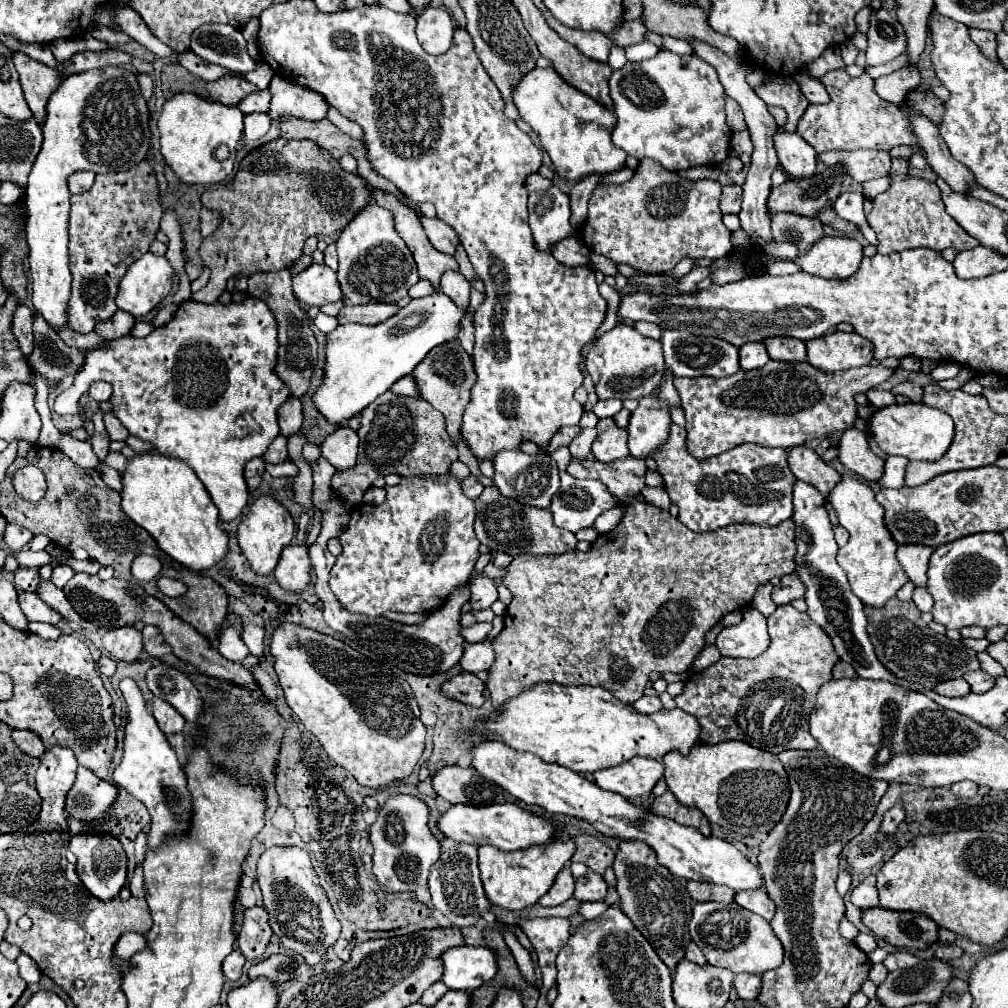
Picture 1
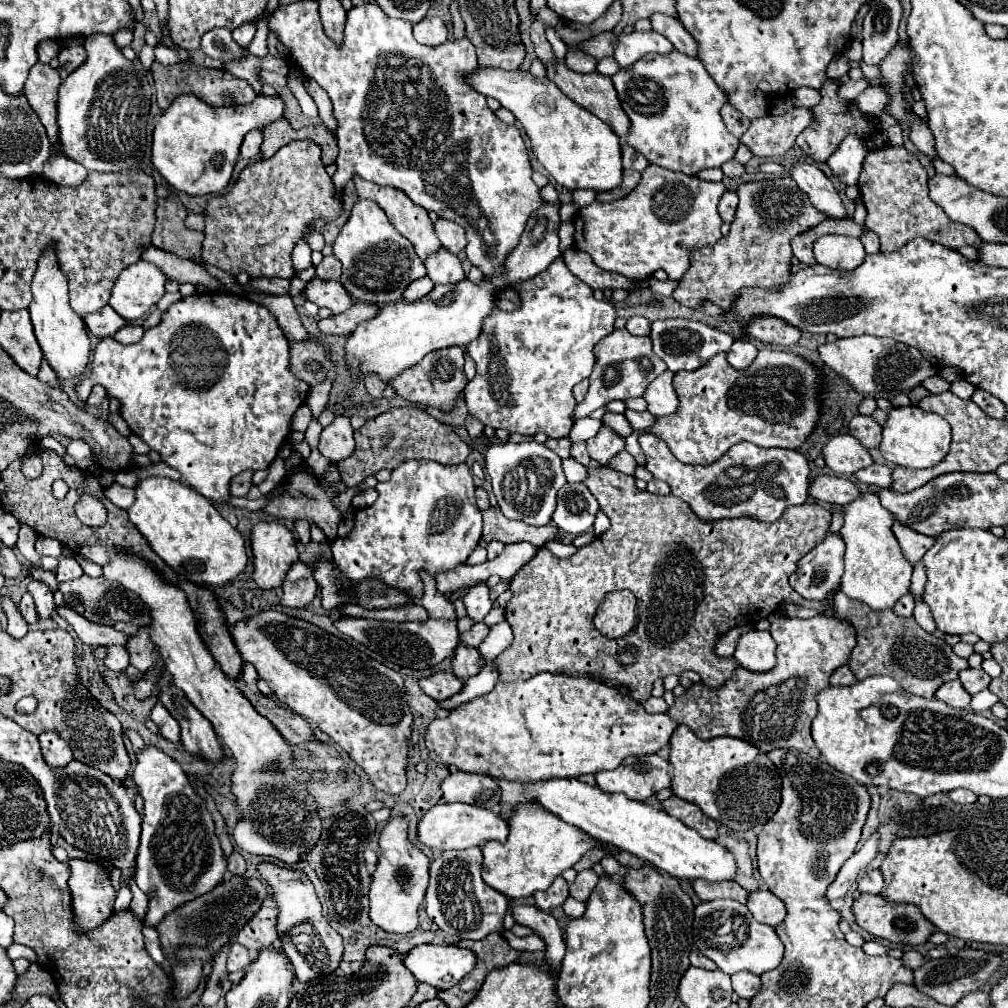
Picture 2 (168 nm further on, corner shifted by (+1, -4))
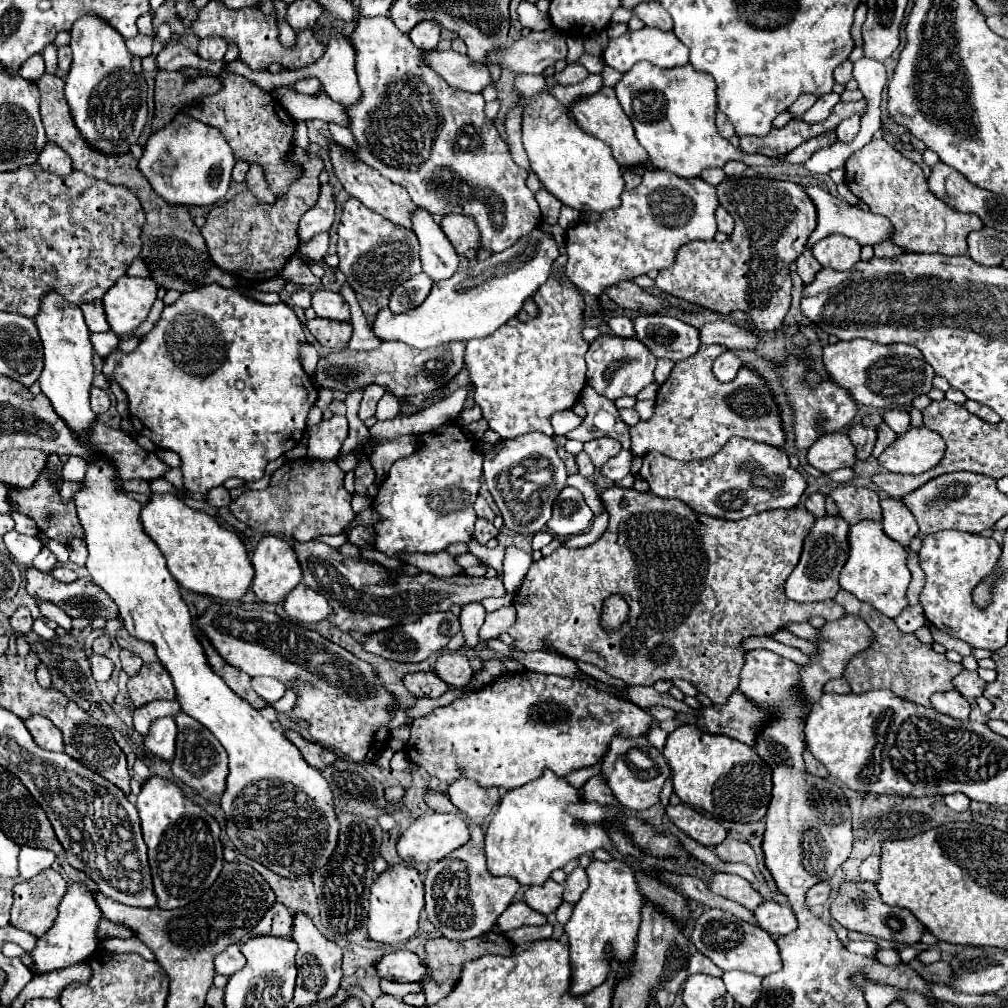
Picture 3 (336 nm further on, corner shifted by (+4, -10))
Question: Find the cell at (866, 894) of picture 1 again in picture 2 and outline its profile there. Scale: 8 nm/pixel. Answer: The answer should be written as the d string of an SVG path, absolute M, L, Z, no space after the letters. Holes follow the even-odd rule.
M870 870L858 878L858 892L860 894L880 894L882 886L884 886L884 880L882 880L880 870Z

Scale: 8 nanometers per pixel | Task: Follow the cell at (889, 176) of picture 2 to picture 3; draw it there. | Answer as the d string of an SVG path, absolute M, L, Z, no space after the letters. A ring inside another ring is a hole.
M873 138L861 150L853 152L845 164L845 184L873 214L883 214L891 220L895 228L893 242L907 252L939 252L949 256L967 254L969 232L983 228L979 216L957 212L955 208L949 208L949 204L943 204L941 198L933 196L921 168L885 140Z

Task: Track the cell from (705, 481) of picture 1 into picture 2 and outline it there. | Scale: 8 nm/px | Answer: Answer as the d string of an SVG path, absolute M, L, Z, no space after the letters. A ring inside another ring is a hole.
M642 434L638 438L646 456L646 468L656 480L670 484L672 494L690 506L690 510L702 522L756 518L760 522L776 522L782 518L788 506L800 506L808 502L808 460L796 450L760 448L750 442L732 446L722 458L708 466L682 464L654 434Z

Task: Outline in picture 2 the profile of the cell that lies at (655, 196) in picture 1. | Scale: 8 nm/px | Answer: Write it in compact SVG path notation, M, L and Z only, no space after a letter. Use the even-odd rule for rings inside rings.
M650 164L628 196L614 202L592 202L578 210L574 246L588 252L602 270L632 280L644 280L656 270L666 270L672 280L680 280L690 266L692 250L714 246L722 236L718 200L724 190L722 182L706 182Z

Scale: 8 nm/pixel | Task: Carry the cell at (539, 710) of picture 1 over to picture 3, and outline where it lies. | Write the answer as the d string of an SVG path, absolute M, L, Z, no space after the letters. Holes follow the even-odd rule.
M521 670L413 720L407 756L447 784L467 778L479 786L513 790L539 778L545 768L567 776L571 770L593 766L605 756L613 734L641 736L651 722L647 710L581 680Z

